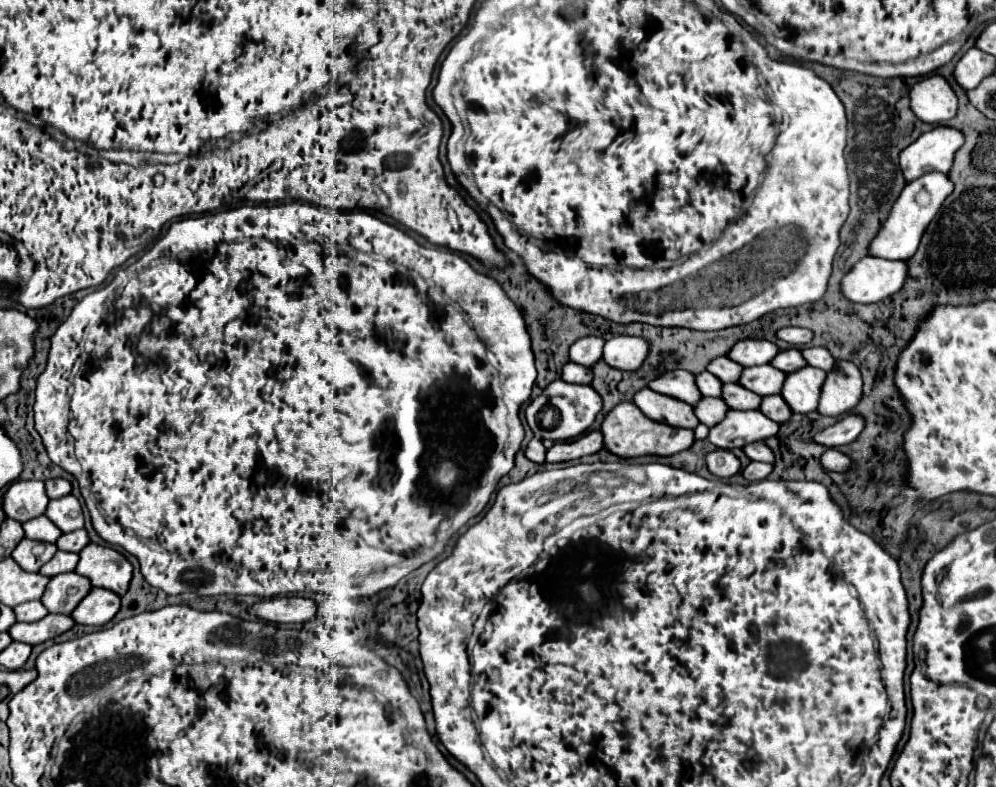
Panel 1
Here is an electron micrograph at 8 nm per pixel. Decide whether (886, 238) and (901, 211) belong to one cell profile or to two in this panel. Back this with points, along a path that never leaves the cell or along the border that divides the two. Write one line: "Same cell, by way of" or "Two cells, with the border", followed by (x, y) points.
Same cell, by way of (894, 225)

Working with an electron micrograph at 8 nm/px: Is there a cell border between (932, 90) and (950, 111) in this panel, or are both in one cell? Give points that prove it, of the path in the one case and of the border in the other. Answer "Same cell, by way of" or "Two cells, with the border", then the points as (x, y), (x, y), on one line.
Same cell, by way of (952, 108)

